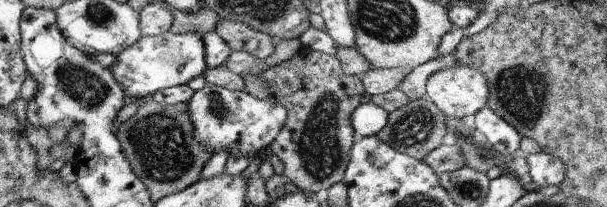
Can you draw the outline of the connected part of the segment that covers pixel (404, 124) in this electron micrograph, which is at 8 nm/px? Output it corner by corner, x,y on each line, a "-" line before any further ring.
421,97
408,101
406,105
387,114
384,127
375,136
394,151
422,160
427,153
442,145
442,138
447,133
445,118
446,116
430,100

